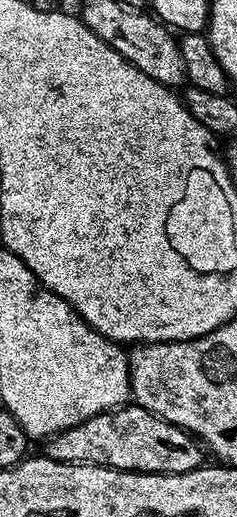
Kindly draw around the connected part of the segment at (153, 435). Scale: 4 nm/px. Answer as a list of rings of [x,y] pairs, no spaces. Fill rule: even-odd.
[[[125,404],[115,410],[106,410],[103,414],[90,416],[85,422],[52,435],[43,446],[43,453],[59,462],[92,462],[95,466],[109,466],[115,470],[137,470],[139,474],[181,474],[198,469],[205,461],[205,451],[201,443],[188,431],[135,404]]]

